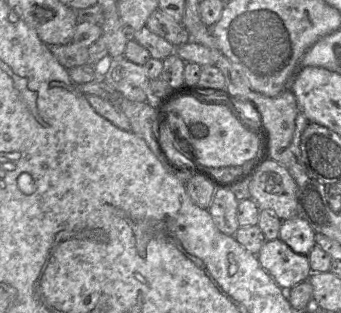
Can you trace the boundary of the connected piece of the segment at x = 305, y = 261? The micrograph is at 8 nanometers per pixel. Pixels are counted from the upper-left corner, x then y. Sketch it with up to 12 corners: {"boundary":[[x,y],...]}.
{"boundary":[[279,238],[256,256],[284,291],[311,275],[308,255]]}

